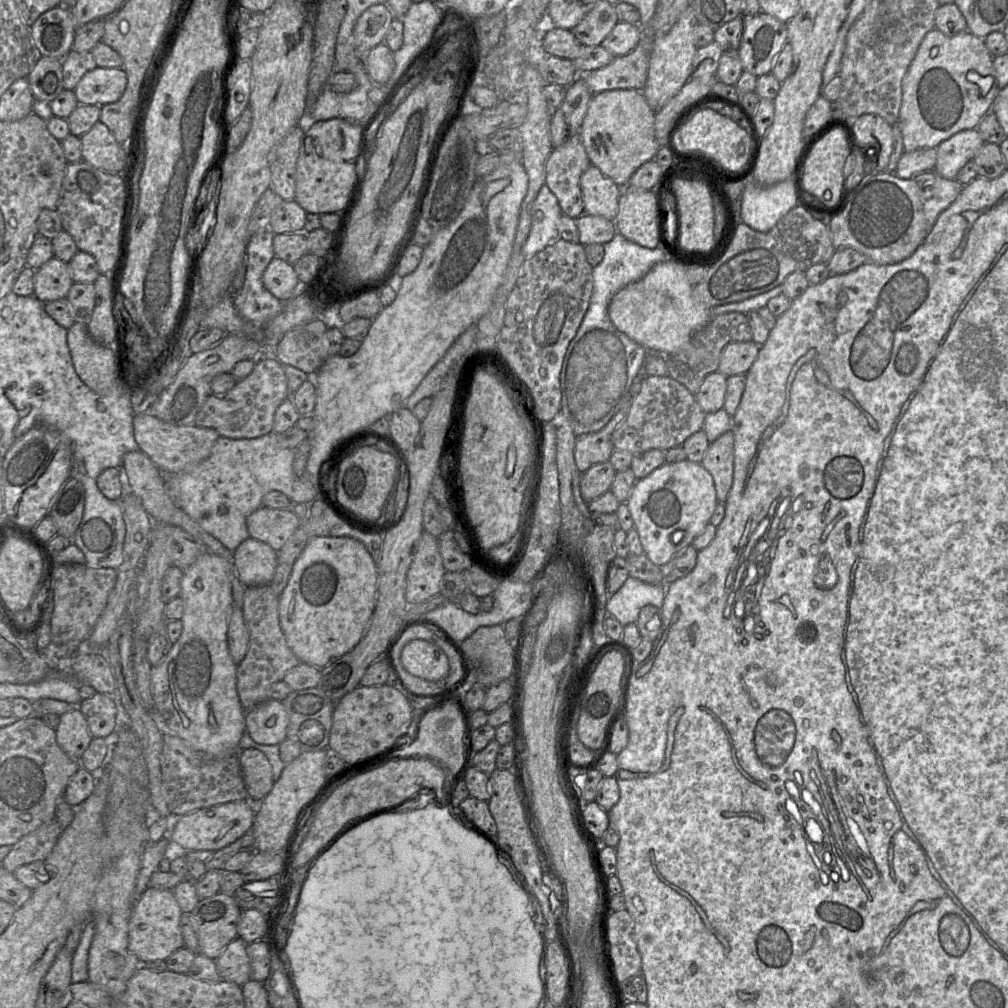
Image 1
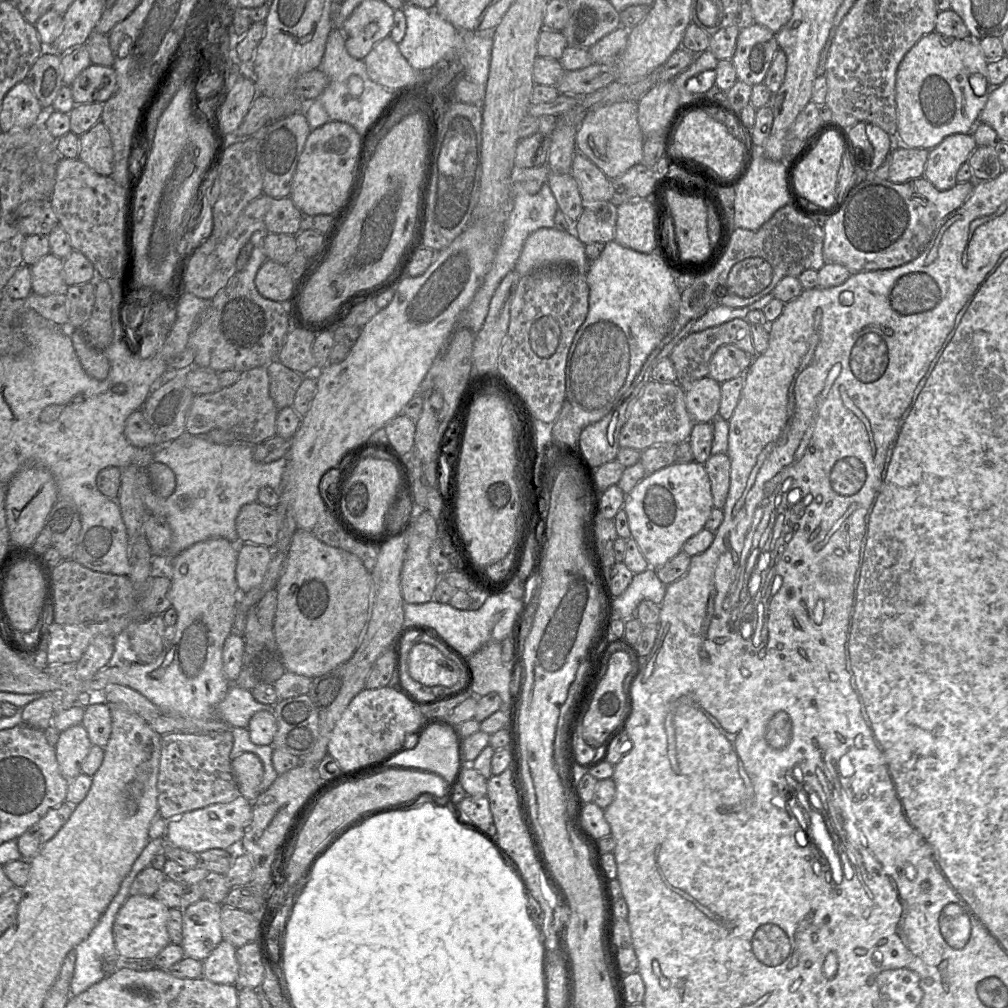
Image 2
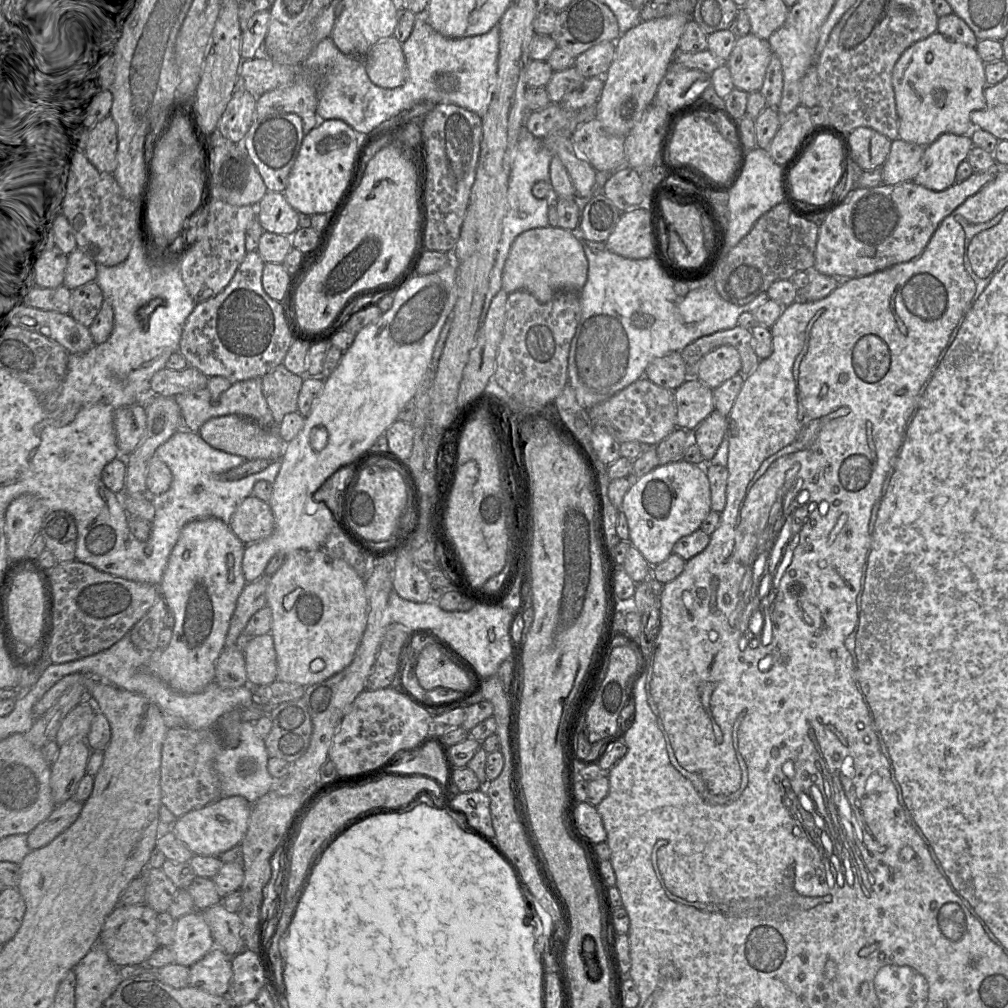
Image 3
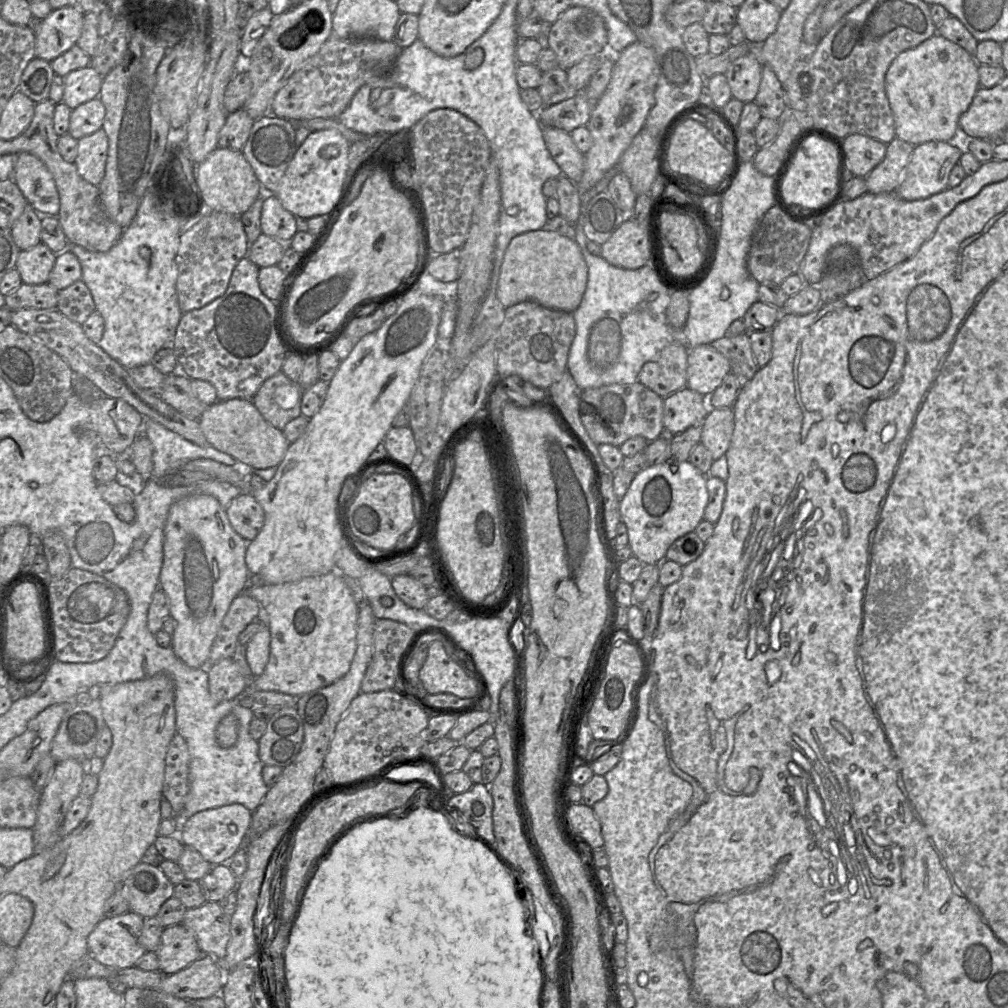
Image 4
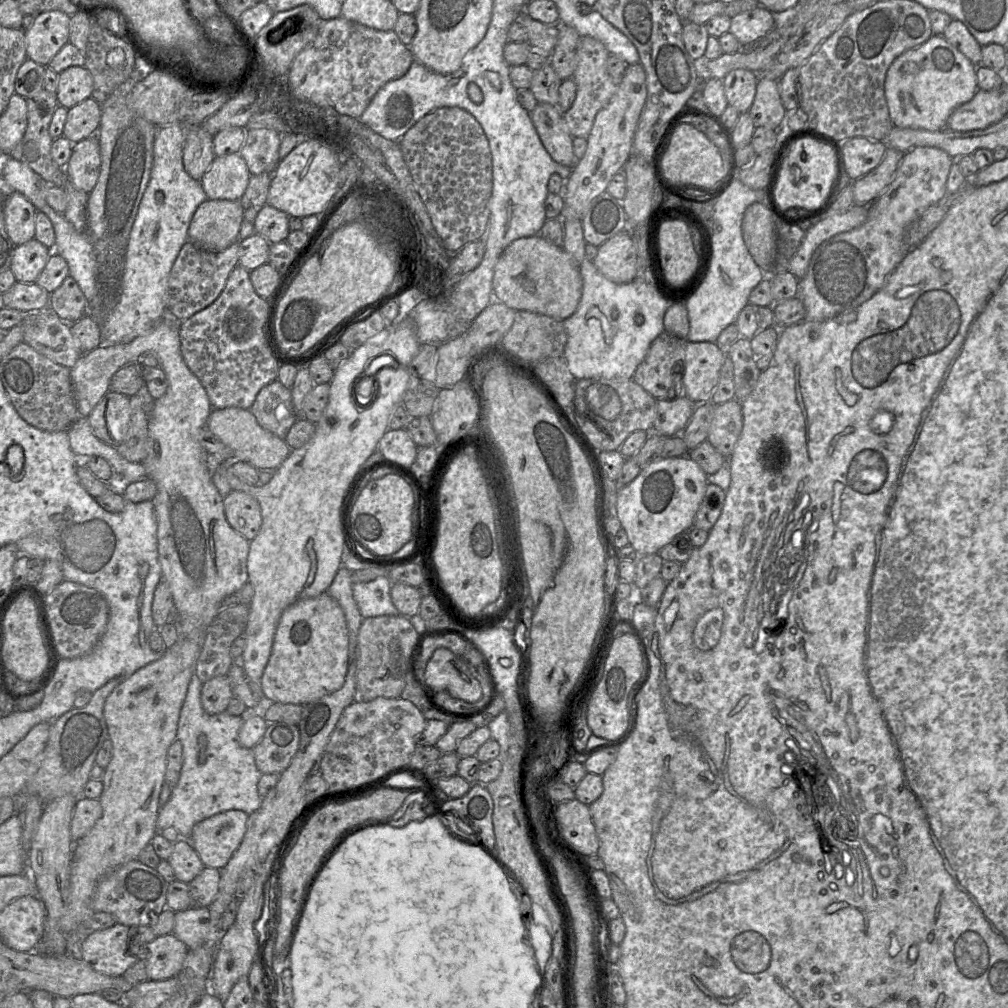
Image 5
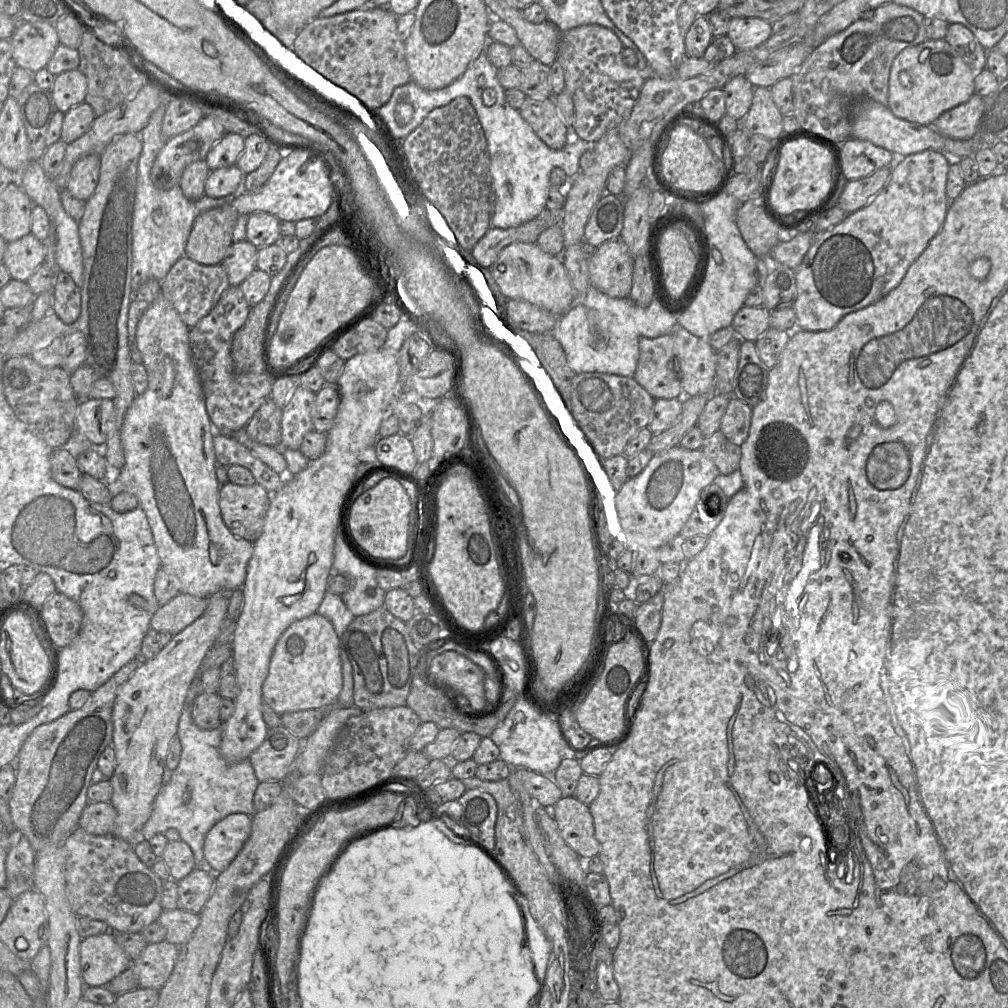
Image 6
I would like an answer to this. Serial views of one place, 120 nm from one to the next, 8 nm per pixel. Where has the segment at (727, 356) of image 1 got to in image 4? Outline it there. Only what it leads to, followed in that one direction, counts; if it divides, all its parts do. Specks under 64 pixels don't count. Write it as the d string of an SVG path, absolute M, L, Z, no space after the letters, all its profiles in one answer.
M702 344L689 350L687 387L707 399L731 372L729 360L710 344Z

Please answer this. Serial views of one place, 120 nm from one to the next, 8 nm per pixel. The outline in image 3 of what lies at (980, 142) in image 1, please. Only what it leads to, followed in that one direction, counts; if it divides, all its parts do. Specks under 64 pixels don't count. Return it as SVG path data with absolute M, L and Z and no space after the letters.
M945 133L924 147L920 170L913 181L934 191L943 191L956 182L956 171L974 146L970 135Z

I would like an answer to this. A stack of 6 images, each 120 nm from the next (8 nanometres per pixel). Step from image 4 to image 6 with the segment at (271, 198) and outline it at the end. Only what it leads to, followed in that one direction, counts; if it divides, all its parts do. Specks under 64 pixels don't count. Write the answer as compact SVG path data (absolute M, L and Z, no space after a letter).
M256 211L249 215L246 240L257 248L279 243L281 239L279 224L280 220L274 215Z

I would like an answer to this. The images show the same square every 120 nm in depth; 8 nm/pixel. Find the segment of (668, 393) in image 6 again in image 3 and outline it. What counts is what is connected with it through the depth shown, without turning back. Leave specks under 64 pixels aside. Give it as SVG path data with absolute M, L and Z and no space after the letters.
M680 351L670 352L651 361L644 376L654 384L676 390L689 377Z

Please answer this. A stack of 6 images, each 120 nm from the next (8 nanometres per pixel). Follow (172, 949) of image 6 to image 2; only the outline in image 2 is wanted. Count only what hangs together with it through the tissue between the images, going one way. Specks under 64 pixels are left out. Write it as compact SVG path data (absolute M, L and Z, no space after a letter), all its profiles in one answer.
M202 899L183 910L182 935L180 944L185 957L204 961L223 941L221 932L222 904Z

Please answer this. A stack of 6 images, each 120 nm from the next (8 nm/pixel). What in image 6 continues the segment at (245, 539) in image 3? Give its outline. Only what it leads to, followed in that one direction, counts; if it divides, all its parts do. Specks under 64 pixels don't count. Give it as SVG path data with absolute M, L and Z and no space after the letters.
M227 482L220 486L222 519L236 537L254 543L262 534L271 493L260 484L250 486Z

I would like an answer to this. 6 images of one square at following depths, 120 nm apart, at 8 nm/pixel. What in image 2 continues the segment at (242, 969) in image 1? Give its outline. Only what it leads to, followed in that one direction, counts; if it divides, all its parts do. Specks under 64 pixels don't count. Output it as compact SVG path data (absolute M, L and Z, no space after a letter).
M223 940L203 961L202 978L216 984L235 985L239 972L236 950L230 942Z

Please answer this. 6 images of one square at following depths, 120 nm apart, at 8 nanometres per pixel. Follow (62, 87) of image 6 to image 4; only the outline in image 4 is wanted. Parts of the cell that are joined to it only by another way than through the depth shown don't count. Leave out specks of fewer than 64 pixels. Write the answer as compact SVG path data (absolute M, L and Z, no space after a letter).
M89 65L70 72L63 79L62 102L73 110L77 106L99 97L104 78Z

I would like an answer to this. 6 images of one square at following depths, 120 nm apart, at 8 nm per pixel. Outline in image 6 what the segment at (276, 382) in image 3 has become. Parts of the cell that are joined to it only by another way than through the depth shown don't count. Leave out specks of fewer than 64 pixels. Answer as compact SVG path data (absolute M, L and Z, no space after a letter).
M268 398L245 426L247 435L258 443L281 448L282 408Z

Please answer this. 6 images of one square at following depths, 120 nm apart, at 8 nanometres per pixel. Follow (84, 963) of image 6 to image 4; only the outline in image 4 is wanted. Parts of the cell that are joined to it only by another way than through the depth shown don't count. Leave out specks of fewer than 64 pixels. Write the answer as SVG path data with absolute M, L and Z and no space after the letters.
M129 911L115 917L103 917L88 936L88 953L110 968L135 966L146 953L139 943L144 918Z

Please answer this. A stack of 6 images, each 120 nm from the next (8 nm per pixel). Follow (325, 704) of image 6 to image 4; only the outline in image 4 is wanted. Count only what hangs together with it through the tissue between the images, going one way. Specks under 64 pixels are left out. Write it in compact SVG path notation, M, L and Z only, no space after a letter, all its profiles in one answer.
M337 570L330 573L284 584L267 583L260 575L251 574L255 582L243 591L255 598L262 607L262 616L270 629L270 656L262 675L246 687L242 695L251 696L255 691L278 691L300 697L331 685L349 671L357 649L359 607L344 576Z

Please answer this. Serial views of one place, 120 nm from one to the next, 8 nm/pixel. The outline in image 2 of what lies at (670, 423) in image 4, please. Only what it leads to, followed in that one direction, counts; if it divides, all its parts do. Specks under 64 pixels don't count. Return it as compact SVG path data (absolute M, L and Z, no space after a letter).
M707 376L684 390L686 408L695 423L712 422L719 416L721 383Z

